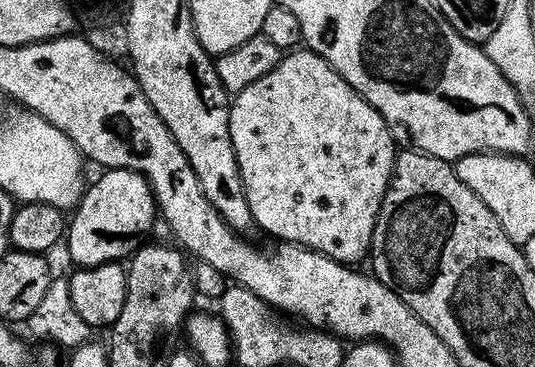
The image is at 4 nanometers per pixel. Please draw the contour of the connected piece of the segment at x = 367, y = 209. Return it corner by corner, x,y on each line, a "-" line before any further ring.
293,49
288,52
282,58
281,62
277,64
275,69
271,69
271,73
267,73
263,77
259,77
259,81
255,81
251,85
247,85
247,89
236,92
232,96
229,105
229,132
231,133
231,141
233,142
233,148
235,149
235,157
237,158
237,164
241,170
241,180
245,186
245,192
247,193
247,205
251,205
251,213
253,214
253,222
259,228
262,227
269,235
274,235
274,240
284,241
287,243
296,243
298,247
307,247
310,251
317,251
320,255
329,255
333,259
338,259
341,263
346,265
357,265
361,258
370,254
373,245
373,230
377,224
377,214
381,208
381,202
385,196
385,190
389,188
389,179
393,175
393,165
395,162
395,150
393,151
393,135
391,132
390,124
385,122
385,118
372,105
355,90
355,88
344,79
343,76
335,70
335,68
328,63
323,57
319,57
313,51
308,49

